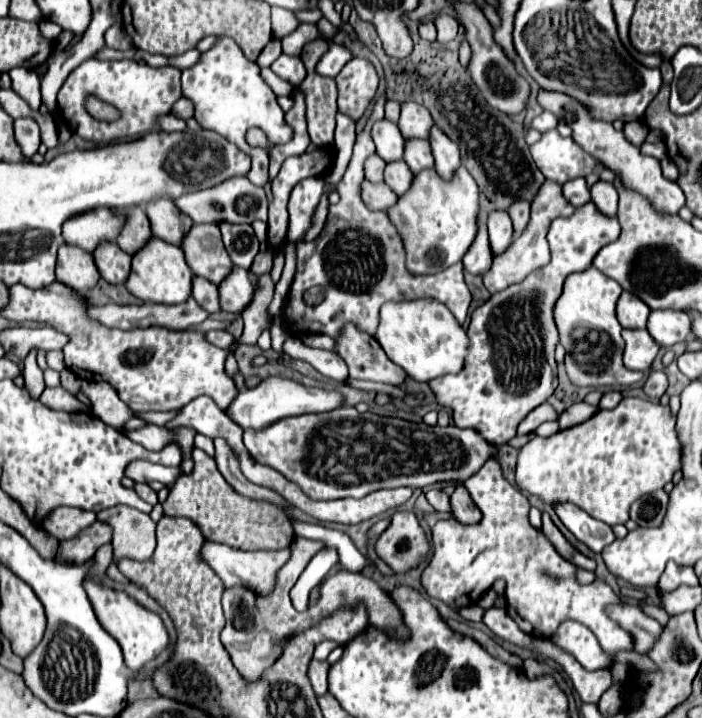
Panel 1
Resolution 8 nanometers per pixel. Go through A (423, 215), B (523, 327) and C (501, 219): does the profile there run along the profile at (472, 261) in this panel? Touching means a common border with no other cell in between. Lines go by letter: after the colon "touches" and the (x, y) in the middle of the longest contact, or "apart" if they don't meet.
A: touches (473, 238)
B: apart
C: touches (488, 237)

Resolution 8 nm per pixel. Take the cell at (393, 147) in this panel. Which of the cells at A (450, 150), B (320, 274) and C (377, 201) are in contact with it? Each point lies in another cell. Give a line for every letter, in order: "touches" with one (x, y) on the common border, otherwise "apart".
A: apart
B: touches (371, 135)
C: apart

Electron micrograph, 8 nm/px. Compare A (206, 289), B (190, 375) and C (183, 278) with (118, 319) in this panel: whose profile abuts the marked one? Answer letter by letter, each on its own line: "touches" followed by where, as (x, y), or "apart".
A: touches (200, 305)
B: touches (131, 328)
C: touches (166, 303)

